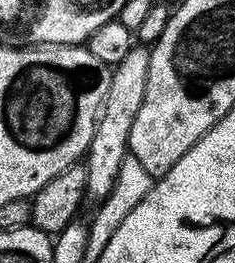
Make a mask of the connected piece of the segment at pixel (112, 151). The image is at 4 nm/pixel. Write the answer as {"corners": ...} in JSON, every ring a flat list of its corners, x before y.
{"corners":[[135,45,127,53,127,57,123,57,123,61,112,64,107,93,103,97,97,116,95,133,91,137,88,151,83,156,86,173,85,194,90,200,105,199,115,185,115,177,119,177,119,165,123,165,123,157,129,149,131,125,135,125,139,105,143,105,143,93,147,89,147,69,151,65,149,53,148,46]]}

